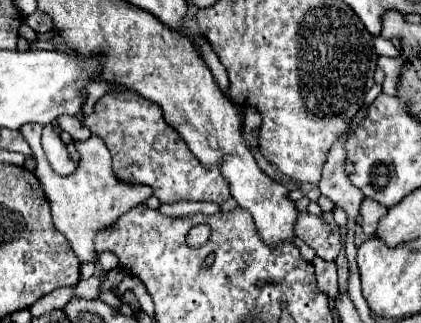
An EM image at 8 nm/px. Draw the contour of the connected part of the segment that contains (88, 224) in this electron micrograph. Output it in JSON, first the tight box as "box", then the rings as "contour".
{"box":[20,124,150,264],"contour":[[[25,124],[20,129],[26,141],[31,146],[36,160],[36,170],[34,174],[38,176],[44,194],[52,206],[52,218],[54,226],[58,232],[66,236],[70,242],[74,254],[82,264],[96,260],[96,250],[94,250],[94,238],[100,230],[110,228],[122,214],[126,214],[130,208],[142,204],[146,198],[150,198],[150,188],[148,186],[126,186],[114,178],[110,158],[108,158],[108,148],[98,136],[90,136],[86,142],[76,142],[76,150],[80,154],[80,162],[74,174],[70,176],[58,176],[48,160],[41,145],[42,126],[40,124]]]}

